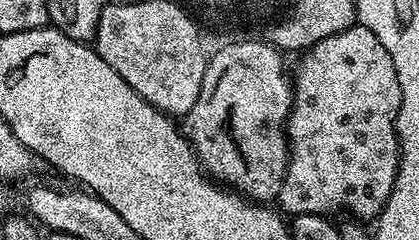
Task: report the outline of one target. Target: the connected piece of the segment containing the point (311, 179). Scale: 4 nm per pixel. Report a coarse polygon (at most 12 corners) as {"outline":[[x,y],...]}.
{"outline":[[355,24],[292,74],[290,216],[377,219],[400,157],[392,56]]}

